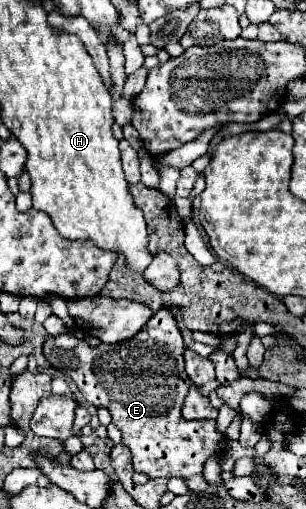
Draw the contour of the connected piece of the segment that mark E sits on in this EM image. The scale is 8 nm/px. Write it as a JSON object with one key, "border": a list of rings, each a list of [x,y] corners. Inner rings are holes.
{"border":[[[166,306],[160,308],[134,338],[118,342],[118,344],[100,344],[92,348],[80,338],[76,338],[74,334],[64,332],[58,336],[46,336],[44,346],[42,346],[44,358],[50,362],[50,366],[70,376],[88,404],[110,410],[112,424],[122,430],[122,442],[132,452],[136,472],[144,472],[150,478],[180,476],[188,482],[190,490],[206,492],[208,482],[202,476],[204,462],[212,454],[218,454],[218,452],[224,454],[226,438],[216,432],[216,420],[190,420],[188,422],[180,416],[180,408],[188,394],[188,376],[184,372],[184,350],[186,346],[182,340],[182,332],[176,324],[172,310]]]}

